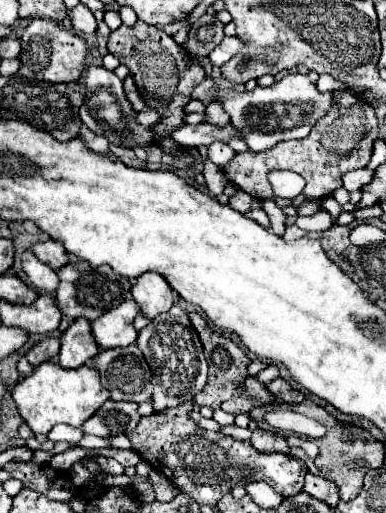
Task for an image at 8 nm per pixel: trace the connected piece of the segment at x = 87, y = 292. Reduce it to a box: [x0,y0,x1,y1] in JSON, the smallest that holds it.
[55,262,131,322]

